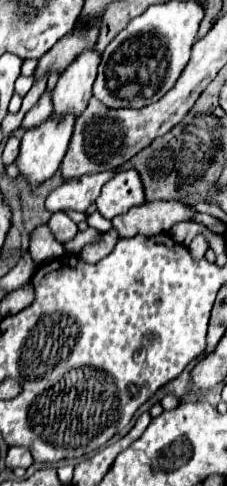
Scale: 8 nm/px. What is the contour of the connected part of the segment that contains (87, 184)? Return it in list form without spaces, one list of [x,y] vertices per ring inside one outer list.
[[[108,170],[108,172],[88,174],[88,176],[80,176],[80,178],[64,182],[56,190],[52,190],[50,196],[46,198],[48,212],[52,212],[52,214],[62,212],[62,210],[86,212],[100,196],[100,188],[116,174],[118,174],[118,170]]]

